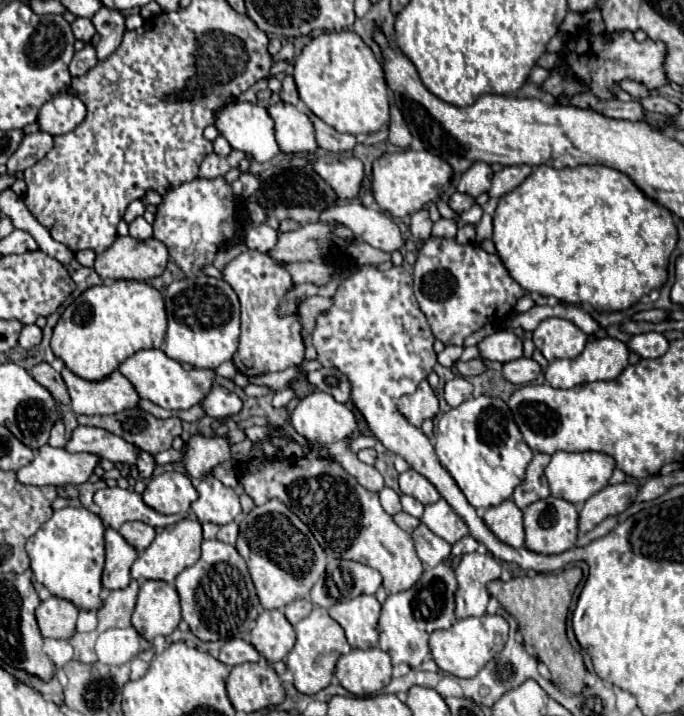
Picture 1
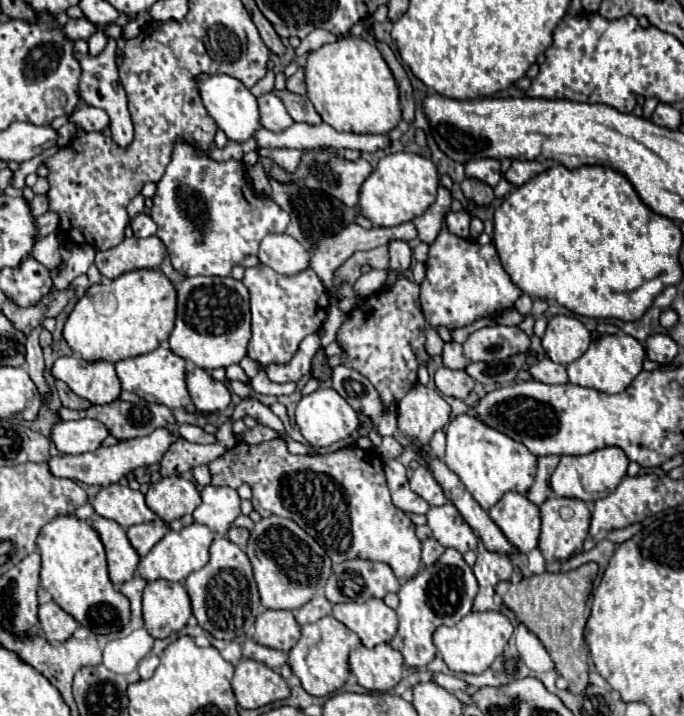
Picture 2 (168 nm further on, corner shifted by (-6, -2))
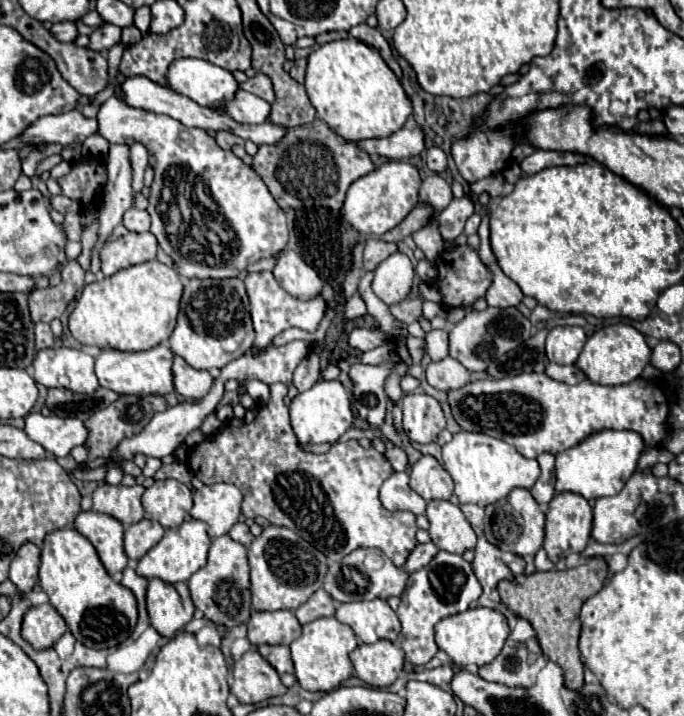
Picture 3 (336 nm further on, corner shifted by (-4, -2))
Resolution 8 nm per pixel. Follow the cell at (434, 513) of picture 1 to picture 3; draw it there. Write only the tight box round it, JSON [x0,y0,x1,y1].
[426,499,476,555]

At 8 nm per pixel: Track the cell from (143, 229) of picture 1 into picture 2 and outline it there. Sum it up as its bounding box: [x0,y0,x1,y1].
[132,213,156,239]

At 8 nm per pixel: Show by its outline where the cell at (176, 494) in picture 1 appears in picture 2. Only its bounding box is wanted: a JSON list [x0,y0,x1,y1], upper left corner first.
[146,475,200,521]

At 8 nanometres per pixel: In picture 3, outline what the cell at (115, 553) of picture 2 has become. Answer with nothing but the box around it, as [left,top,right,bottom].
[74,511,128,575]

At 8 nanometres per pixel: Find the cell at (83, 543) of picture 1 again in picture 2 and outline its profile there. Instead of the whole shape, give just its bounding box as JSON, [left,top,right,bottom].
[36,515,128,633]

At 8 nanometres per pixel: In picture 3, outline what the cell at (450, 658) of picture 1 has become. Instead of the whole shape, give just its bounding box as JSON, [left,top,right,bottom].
[436,607,510,665]

